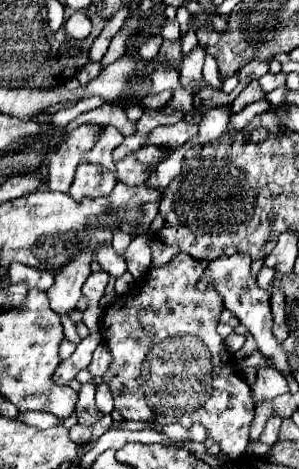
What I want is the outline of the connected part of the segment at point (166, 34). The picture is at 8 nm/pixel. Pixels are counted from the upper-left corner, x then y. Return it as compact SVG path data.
M173 19L173 21L167 21L163 27L161 27L161 37L163 39L169 39L169 41L175 41L179 39L181 31L179 31L179 21Z

